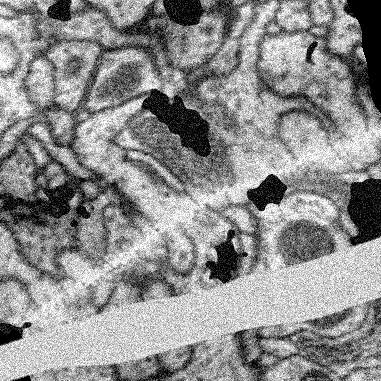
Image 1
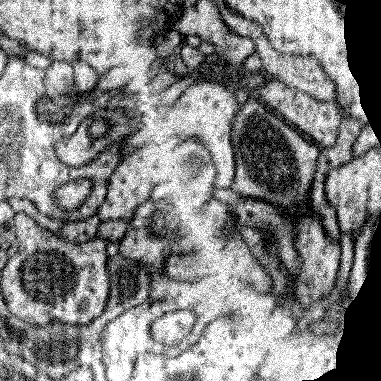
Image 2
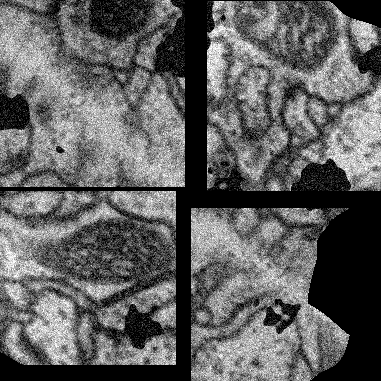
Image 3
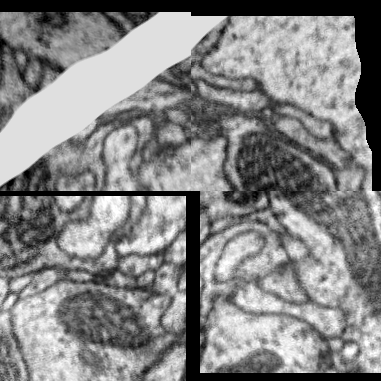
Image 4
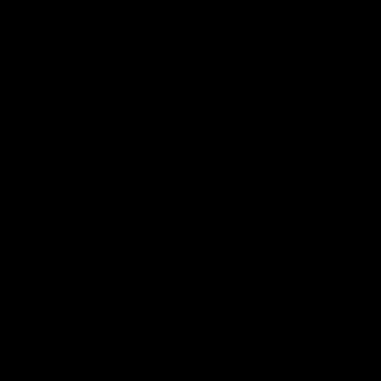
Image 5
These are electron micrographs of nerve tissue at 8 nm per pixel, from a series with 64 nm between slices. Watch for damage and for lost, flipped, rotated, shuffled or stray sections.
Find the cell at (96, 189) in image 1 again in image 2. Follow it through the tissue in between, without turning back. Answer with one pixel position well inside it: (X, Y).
(165, 80)

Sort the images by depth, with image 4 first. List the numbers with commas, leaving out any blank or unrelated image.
4, 3, 2, 1

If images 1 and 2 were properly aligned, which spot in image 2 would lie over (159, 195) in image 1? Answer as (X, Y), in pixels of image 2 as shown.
(149, 171)

